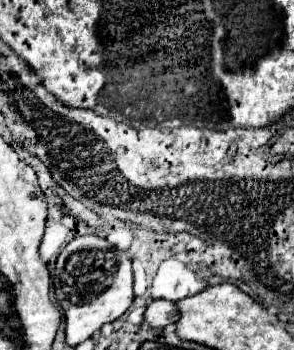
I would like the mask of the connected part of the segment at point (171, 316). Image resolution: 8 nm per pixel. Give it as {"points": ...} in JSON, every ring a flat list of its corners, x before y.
{"points":[[153,299,151,303,145,305,145,327,153,327,153,329,163,329,169,323,175,323,179,319,179,313,175,309,173,301,167,299]]}

